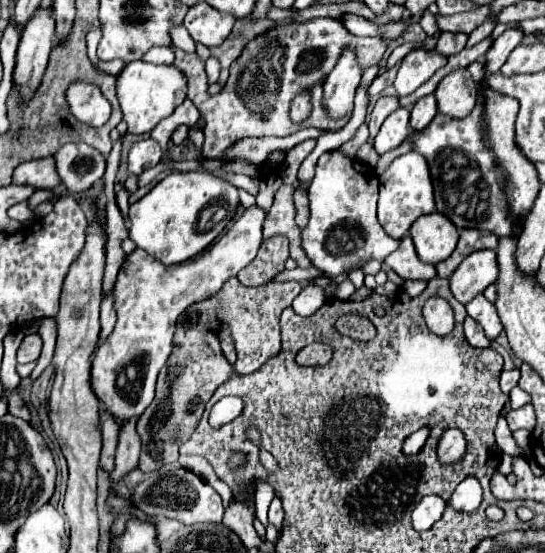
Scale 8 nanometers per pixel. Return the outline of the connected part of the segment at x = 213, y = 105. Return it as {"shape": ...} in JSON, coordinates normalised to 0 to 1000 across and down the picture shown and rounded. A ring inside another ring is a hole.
{"shape":[[[571,33],[563,40],[530,40],[516,47],[505,43],[490,58],[468,65],[446,87],[442,101],[424,116],[424,134],[413,159],[394,174],[380,170],[380,137],[369,127],[361,98],[343,98],[317,87],[321,119],[343,137],[343,174],[376,213],[372,282],[383,289],[406,286],[413,268],[450,246],[530,246],[567,228],[589,231],[589,156],[582,156],[582,148],[589,148],[589,141],[596,141],[611,119],[618,119],[618,105],[626,105],[633,87],[644,87],[655,98],[655,116],[662,127],[673,127],[677,119],[699,116],[710,90],[710,72],[648,65],[618,33]],[[560,156],[574,156],[574,199],[560,221],[545,224],[530,213],[530,184],[538,184],[538,170],[545,170],[545,163],[560,163]]]}

